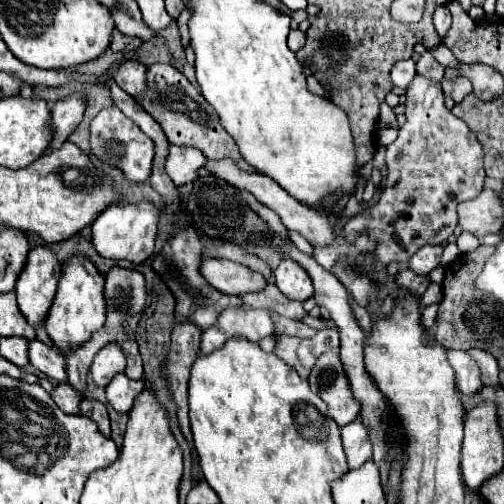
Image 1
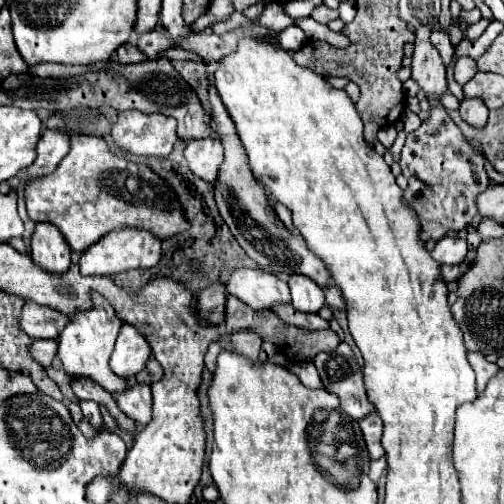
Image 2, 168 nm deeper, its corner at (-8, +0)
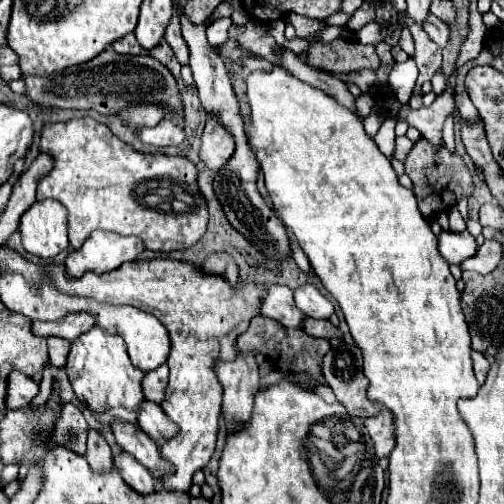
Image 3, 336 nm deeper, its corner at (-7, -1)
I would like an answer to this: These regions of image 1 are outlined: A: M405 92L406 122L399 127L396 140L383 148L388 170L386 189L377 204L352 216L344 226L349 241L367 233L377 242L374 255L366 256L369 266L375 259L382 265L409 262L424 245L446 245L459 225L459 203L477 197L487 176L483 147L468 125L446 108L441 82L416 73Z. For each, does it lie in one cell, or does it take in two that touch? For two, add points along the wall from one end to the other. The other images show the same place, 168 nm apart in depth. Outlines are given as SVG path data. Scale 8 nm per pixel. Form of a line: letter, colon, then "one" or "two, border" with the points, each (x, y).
A: one

